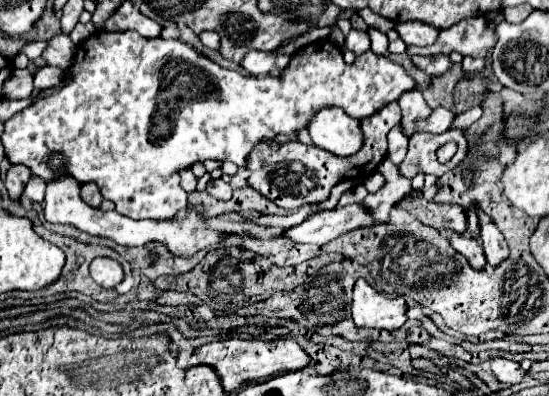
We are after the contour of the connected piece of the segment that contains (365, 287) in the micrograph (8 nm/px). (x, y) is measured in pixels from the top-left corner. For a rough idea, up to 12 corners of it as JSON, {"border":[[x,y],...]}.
{"border":[[366,280],[354,286],[358,328],[398,330],[404,298],[388,298]]}

